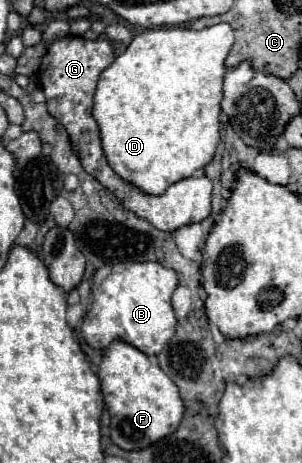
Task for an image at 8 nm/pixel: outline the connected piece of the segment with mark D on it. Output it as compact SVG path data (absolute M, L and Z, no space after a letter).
M217 23L201 31L191 31L185 27L147 29L135 35L125 53L121 53L101 73L93 117L101 131L105 157L121 179L137 185L145 193L161 195L169 185L205 169L219 143L223 77L227 73L225 59L233 47L233 41L233 29L229 23Z

